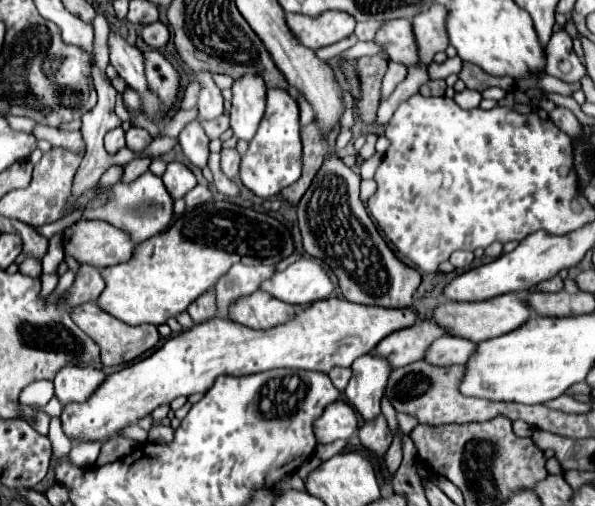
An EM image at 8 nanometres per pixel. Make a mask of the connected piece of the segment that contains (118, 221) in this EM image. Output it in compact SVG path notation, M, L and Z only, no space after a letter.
M146 171L142 177L138 177L136 181L128 183L128 185L116 183L114 187L104 189L104 191L92 189L90 193L80 197L76 207L84 209L84 219L108 221L110 225L124 229L132 239L144 241L152 235L162 233L170 225L170 221L172 221L172 203L174 201L170 199L162 179L152 175L150 171Z

